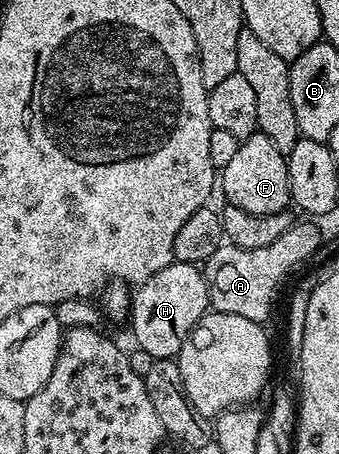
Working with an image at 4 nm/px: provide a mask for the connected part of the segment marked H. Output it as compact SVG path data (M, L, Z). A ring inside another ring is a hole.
M172 262L164 269L160 269L160 273L148 277L148 281L137 284L130 300L128 320L130 319L130 327L134 330L134 339L144 354L150 355L151 360L173 359L180 353L188 333L202 320L209 307L210 298L205 274L195 264Z

